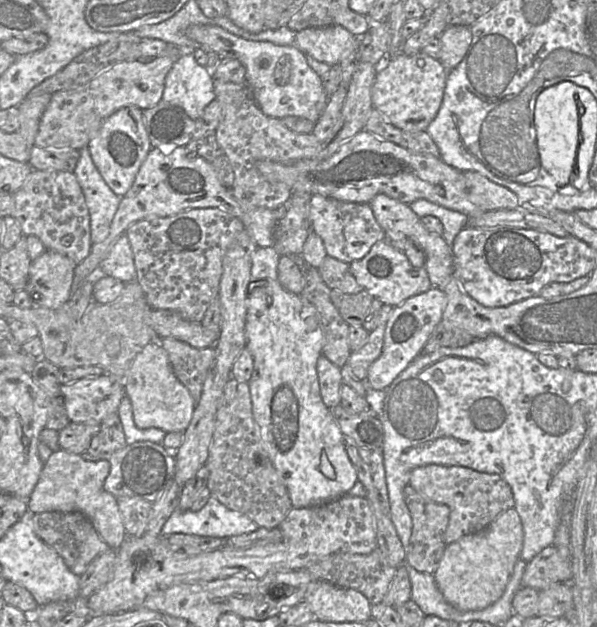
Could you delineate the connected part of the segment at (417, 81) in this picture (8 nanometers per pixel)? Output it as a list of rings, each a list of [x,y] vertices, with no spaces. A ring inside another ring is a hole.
[[[401,52],[395,56],[388,57],[386,60],[381,60],[374,66],[377,73],[371,88],[373,108],[401,130],[408,132],[426,131],[429,124],[436,117],[444,96],[448,71],[446,71],[441,62],[424,53],[409,56]]]

